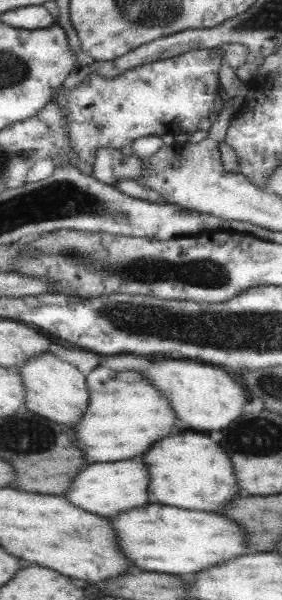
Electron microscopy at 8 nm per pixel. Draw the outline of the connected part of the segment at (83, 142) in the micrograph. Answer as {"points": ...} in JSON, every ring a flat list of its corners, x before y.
{"points":[[223,48,195,49,163,61,137,66,119,77,109,78,93,74,77,87,63,86,55,100,68,116,70,139,73,147,81,153,82,161,94,166,99,149,109,147,121,150,123,147,134,145,141,137,163,136,168,130,189,135,200,131,201,123,212,114,217,100,221,98,219,71,223,67,223,58]]}

